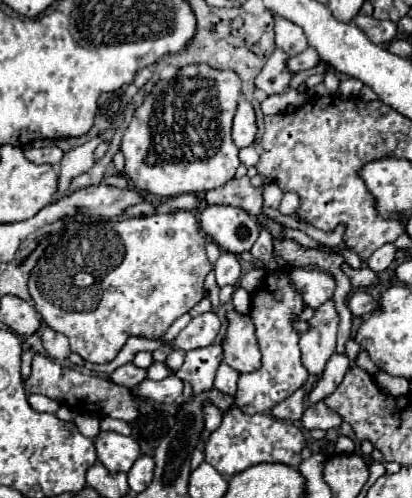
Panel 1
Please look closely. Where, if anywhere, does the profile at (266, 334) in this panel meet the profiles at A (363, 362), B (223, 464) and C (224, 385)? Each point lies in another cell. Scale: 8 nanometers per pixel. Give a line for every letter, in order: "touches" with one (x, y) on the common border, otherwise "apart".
A: apart
B: touches (249, 413)
C: touches (236, 385)

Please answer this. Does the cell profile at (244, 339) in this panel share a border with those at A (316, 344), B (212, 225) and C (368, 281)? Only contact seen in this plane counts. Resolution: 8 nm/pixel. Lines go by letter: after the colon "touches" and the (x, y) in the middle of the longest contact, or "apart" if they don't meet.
A: apart
B: apart
C: apart

